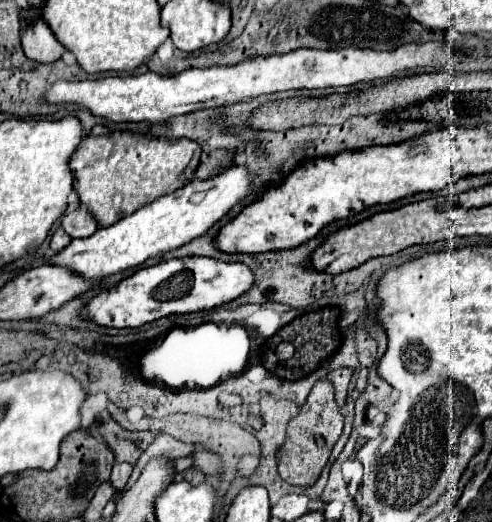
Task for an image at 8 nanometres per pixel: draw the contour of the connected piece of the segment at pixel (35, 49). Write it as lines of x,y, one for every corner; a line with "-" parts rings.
37,19
33,25
25,27
21,33
21,45
25,55
37,63
53,63
61,59
63,53
63,45
55,41
51,27
43,19

